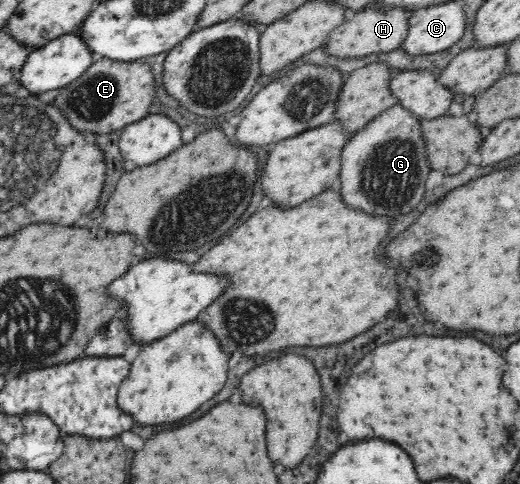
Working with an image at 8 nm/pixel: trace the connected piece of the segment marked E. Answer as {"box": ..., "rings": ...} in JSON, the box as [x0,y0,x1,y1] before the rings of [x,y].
{"box":[39,57,156,135],"rings":[[[104,57],[98,61],[95,59],[94,63],[78,78],[78,81],[72,81],[64,89],[45,91],[39,94],[39,98],[43,102],[51,102],[56,99],[58,109],[66,115],[66,119],[78,131],[92,131],[92,133],[102,135],[102,133],[122,129],[122,127],[146,117],[150,105],[156,101],[154,84],[154,72],[151,65],[148,65],[148,62],[143,59],[120,62]]]}

